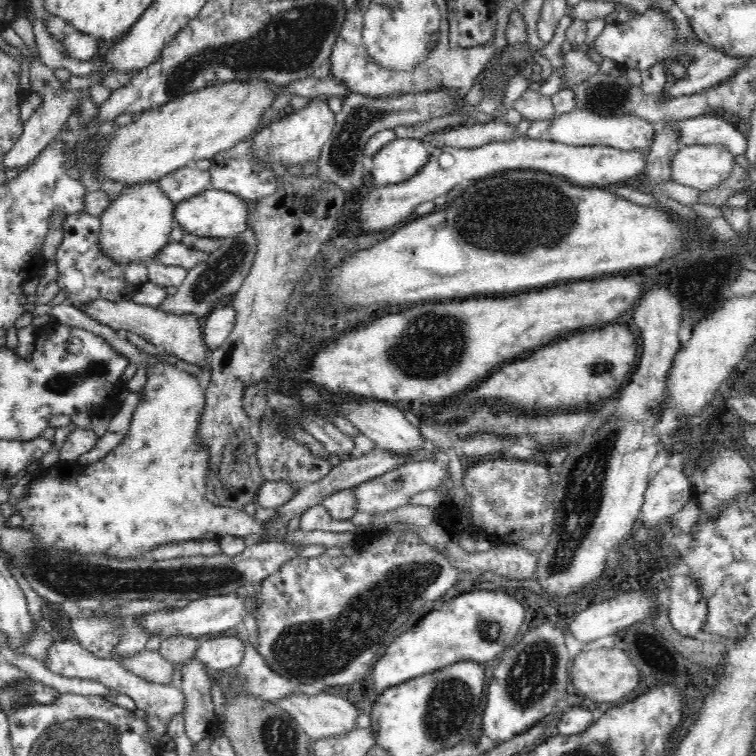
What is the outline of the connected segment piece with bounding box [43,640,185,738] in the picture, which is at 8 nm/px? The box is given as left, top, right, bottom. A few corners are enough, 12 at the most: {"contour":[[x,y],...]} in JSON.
{"contour":[[78,640],[54,642],[45,668],[96,680],[146,712],[161,738],[185,707],[182,688],[144,680]]}

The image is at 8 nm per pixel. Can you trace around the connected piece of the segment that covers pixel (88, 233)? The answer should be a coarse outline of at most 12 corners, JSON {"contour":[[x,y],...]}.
{"contour":[[68,217],[58,286],[82,311],[131,300],[124,269],[101,251],[99,217]]}

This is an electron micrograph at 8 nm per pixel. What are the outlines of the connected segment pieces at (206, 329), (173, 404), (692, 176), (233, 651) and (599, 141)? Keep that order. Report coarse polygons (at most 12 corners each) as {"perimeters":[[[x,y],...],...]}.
{"perimeters":[[[232,306],[214,308],[201,321],[210,352],[224,344],[235,327]],[[146,366],[124,440],[12,501],[44,547],[264,536],[206,498],[205,390]],[[682,146],[672,181],[701,191],[736,166],[728,147]],[[236,636],[199,643],[195,657],[206,670],[236,668],[245,645]],[[575,109],[551,120],[546,140],[646,150],[655,125],[636,115]]]}

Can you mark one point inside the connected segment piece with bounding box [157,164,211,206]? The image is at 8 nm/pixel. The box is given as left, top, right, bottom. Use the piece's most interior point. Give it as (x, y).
(186, 182)

